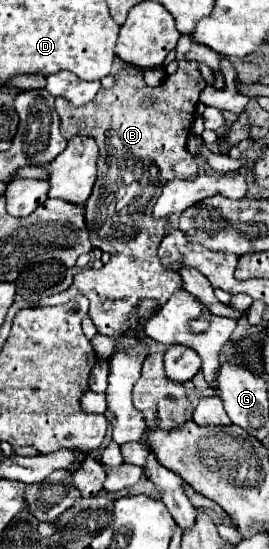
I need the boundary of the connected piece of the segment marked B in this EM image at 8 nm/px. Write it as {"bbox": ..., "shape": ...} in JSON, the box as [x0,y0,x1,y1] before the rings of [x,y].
{"bbox":[46,60,206,342],"shape":[[[180,60],[178,70],[172,76],[166,76],[162,80],[162,84],[156,88],[150,88],[144,84],[142,70],[138,70],[138,66],[126,66],[120,72],[120,76],[116,78],[114,88],[100,90],[96,100],[86,106],[70,106],[70,102],[66,102],[66,98],[56,100],[56,112],[60,114],[60,122],[62,122],[60,124],[62,136],[66,140],[70,140],[76,134],[88,134],[100,146],[98,180],[94,184],[90,198],[86,200],[84,212],[86,212],[86,224],[88,224],[92,246],[110,252],[112,258],[100,269],[83,268],[80,270],[74,276],[72,286],[66,292],[48,298],[46,304],[66,304],[68,300],[72,300],[78,294],[86,296],[92,304],[92,320],[96,322],[98,332],[106,334],[114,342],[118,342],[120,336],[130,328],[130,324],[138,320],[138,314],[140,314],[138,306],[142,300],[150,298],[150,300],[156,300],[158,306],[164,306],[176,290],[182,290],[182,276],[178,272],[170,272],[170,270],[162,268],[162,264],[158,262],[156,250],[164,238],[164,224],[156,224],[150,218],[150,212],[166,182],[176,180],[176,178],[188,180],[188,178],[196,176],[196,172],[198,172],[196,160],[188,152],[186,142],[188,142],[190,128],[194,122],[198,94],[204,86],[206,86],[206,82],[198,70],[198,62]]]}

